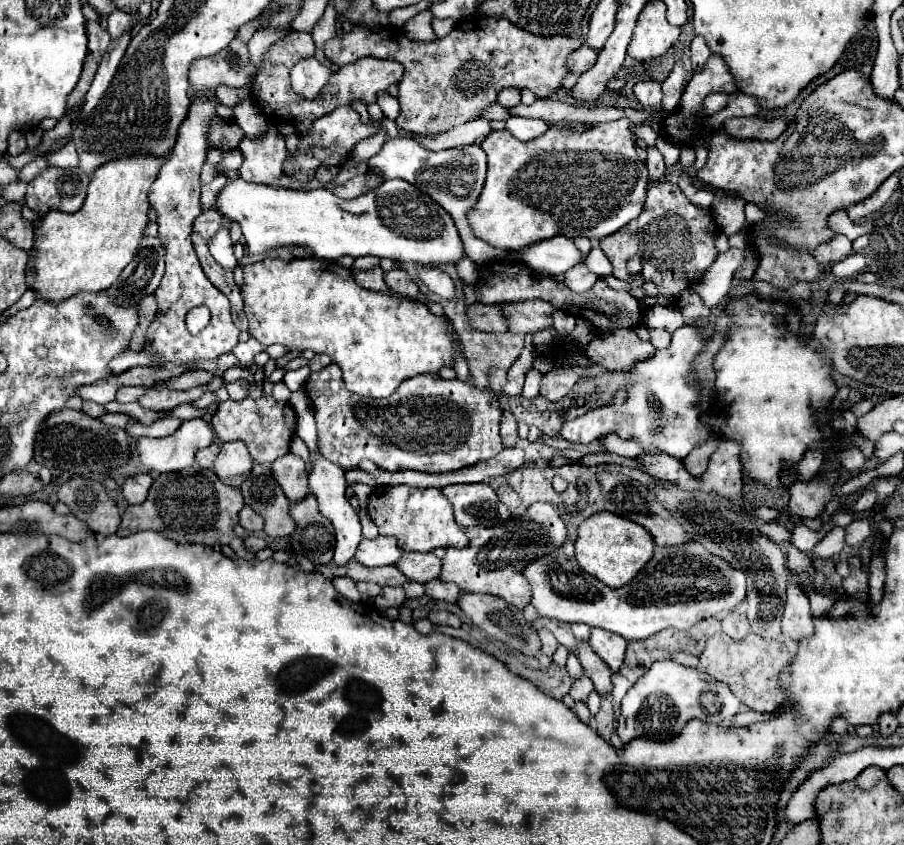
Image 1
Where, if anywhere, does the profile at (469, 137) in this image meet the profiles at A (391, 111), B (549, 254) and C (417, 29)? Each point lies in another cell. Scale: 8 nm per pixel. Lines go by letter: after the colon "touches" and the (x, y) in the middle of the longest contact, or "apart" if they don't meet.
A: apart
B: apart
C: apart

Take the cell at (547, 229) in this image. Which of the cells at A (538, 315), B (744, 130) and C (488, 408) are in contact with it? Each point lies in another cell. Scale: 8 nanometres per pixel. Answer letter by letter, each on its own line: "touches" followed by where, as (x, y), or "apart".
A: apart
B: apart
C: apart

